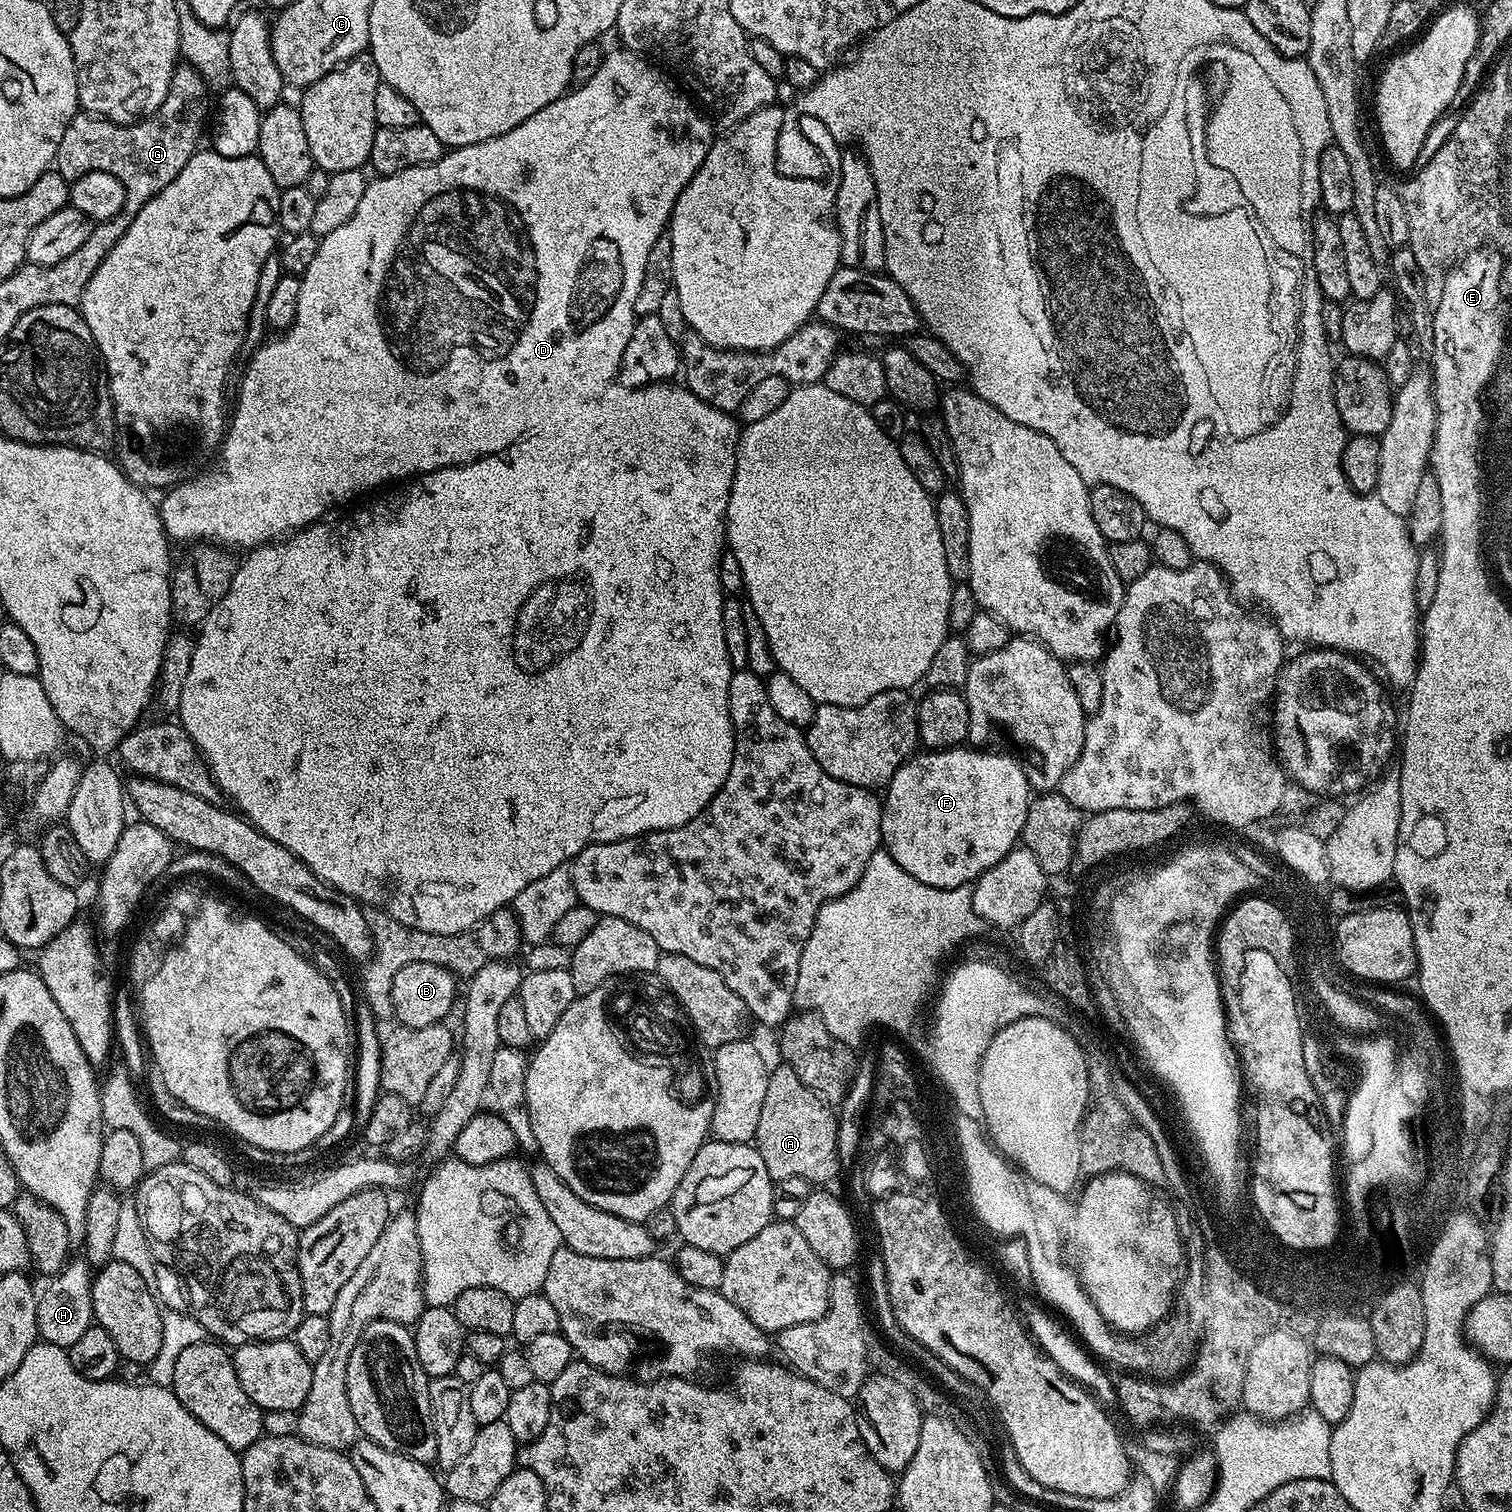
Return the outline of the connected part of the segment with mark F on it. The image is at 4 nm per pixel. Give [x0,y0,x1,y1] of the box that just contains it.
[880,746,1030,888]

